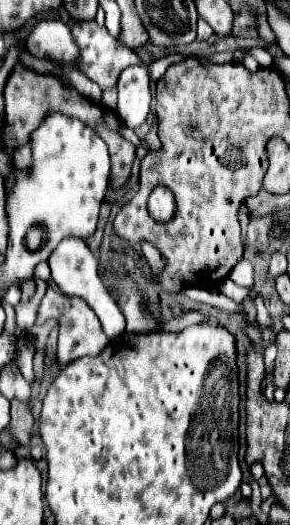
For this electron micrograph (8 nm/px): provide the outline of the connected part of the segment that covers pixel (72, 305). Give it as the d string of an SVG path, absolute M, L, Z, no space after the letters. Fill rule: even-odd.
M49 288L47 294L43 296L41 304L39 304L35 324L44 324L51 318L59 320L59 324L61 324L61 328L59 328L59 344L57 344L56 352L59 364L73 362L73 358L81 358L81 356L95 356L109 344L109 338L103 332L97 314L87 306L87 302L79 297L65 296L65 294L59 294L59 292Z

